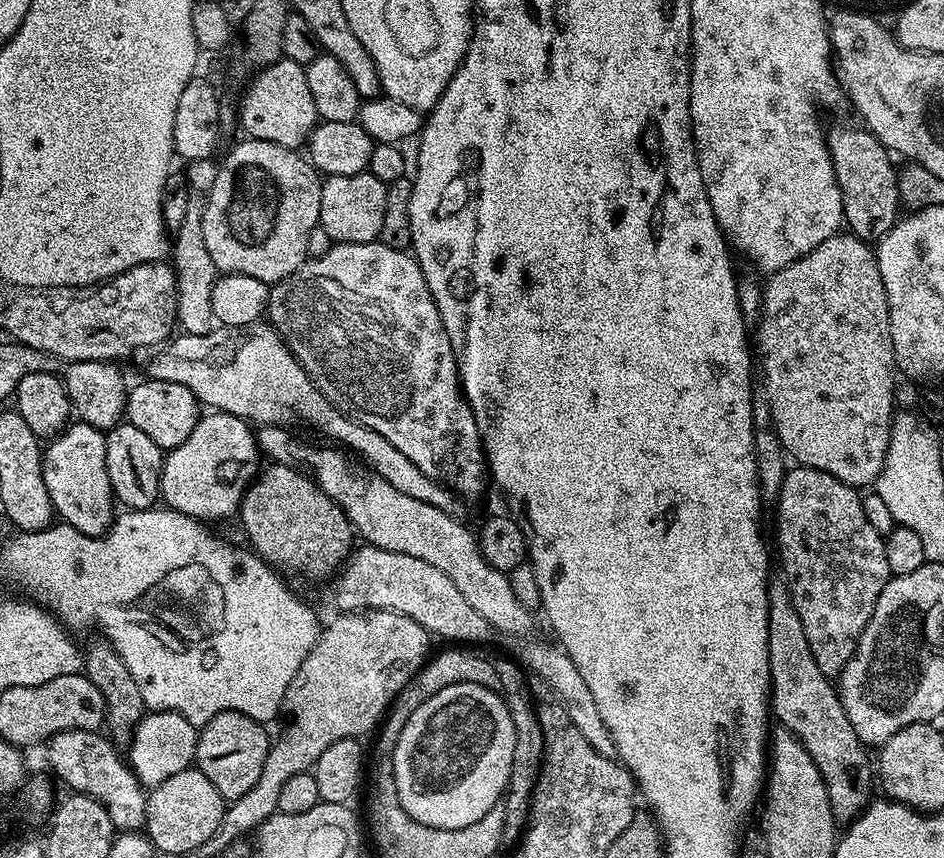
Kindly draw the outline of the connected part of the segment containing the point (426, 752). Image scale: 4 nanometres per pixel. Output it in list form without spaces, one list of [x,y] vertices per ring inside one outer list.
[[[462,682],[454,686],[446,686],[446,690],[438,690],[434,698],[426,698],[414,710],[414,714],[408,716],[408,721],[402,726],[402,734],[398,734],[398,742],[394,746],[394,782],[392,787],[398,794],[398,802],[402,810],[422,826],[441,828],[442,830],[462,830],[481,820],[491,808],[497,807],[501,803],[504,791],[508,788],[508,779],[510,778],[510,766],[514,762],[514,722],[510,718],[510,710],[506,706],[504,699],[500,697],[496,688],[487,688],[485,684],[471,684]]]

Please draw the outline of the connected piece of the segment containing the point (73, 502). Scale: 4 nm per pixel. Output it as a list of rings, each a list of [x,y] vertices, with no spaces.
[[[81,422],[69,423],[64,431],[47,441],[42,452],[42,478],[50,490],[55,515],[69,524],[73,533],[103,536],[112,527],[114,497],[106,470],[105,433]]]

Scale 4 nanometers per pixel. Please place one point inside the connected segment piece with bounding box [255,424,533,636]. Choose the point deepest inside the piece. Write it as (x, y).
(385, 518)

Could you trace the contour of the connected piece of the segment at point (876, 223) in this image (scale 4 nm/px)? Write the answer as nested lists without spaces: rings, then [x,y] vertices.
[[[838,124],[826,134],[828,153],[835,170],[842,204],[845,225],[859,240],[878,242],[890,229],[894,228],[899,217],[898,206],[902,201],[898,190],[898,170],[894,168],[888,150],[878,142],[875,135],[857,125]]]

